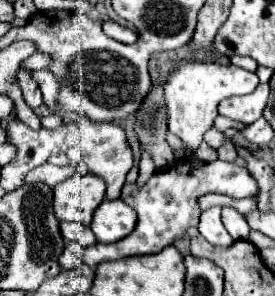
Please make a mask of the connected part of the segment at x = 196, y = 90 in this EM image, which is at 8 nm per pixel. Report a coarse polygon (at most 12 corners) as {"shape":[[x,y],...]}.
{"shape":[[178,60],[164,82],[168,130],[192,150],[222,98],[258,76],[214,60]]}

